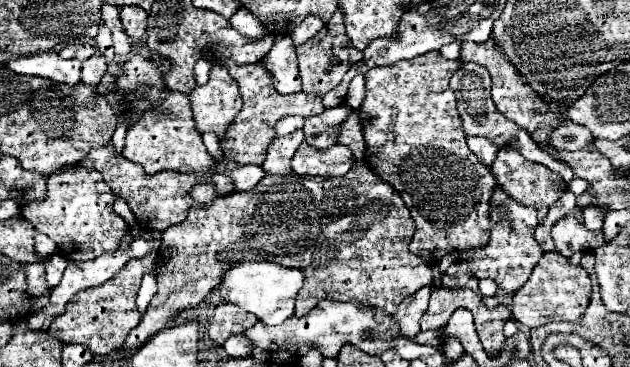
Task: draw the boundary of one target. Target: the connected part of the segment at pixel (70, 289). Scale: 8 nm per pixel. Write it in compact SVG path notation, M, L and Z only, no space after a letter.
M138 238L138 240L132 240L128 248L116 248L116 250L112 250L112 252L106 252L106 254L94 258L94 260L88 260L88 262L72 262L72 260L70 260L68 266L66 266L66 270L64 270L62 282L50 292L50 304L48 304L46 308L42 308L42 312L36 312L36 314L32 314L32 316L28 318L30 328L34 328L34 330L46 330L46 328L50 326L50 320L52 320L58 312L62 312L64 304L70 302L78 292L88 290L88 288L92 288L92 286L104 284L106 280L114 278L114 276L120 272L120 268L122 268L128 260L132 260L132 258L144 258L148 252L158 252L160 246L162 246L162 240Z

